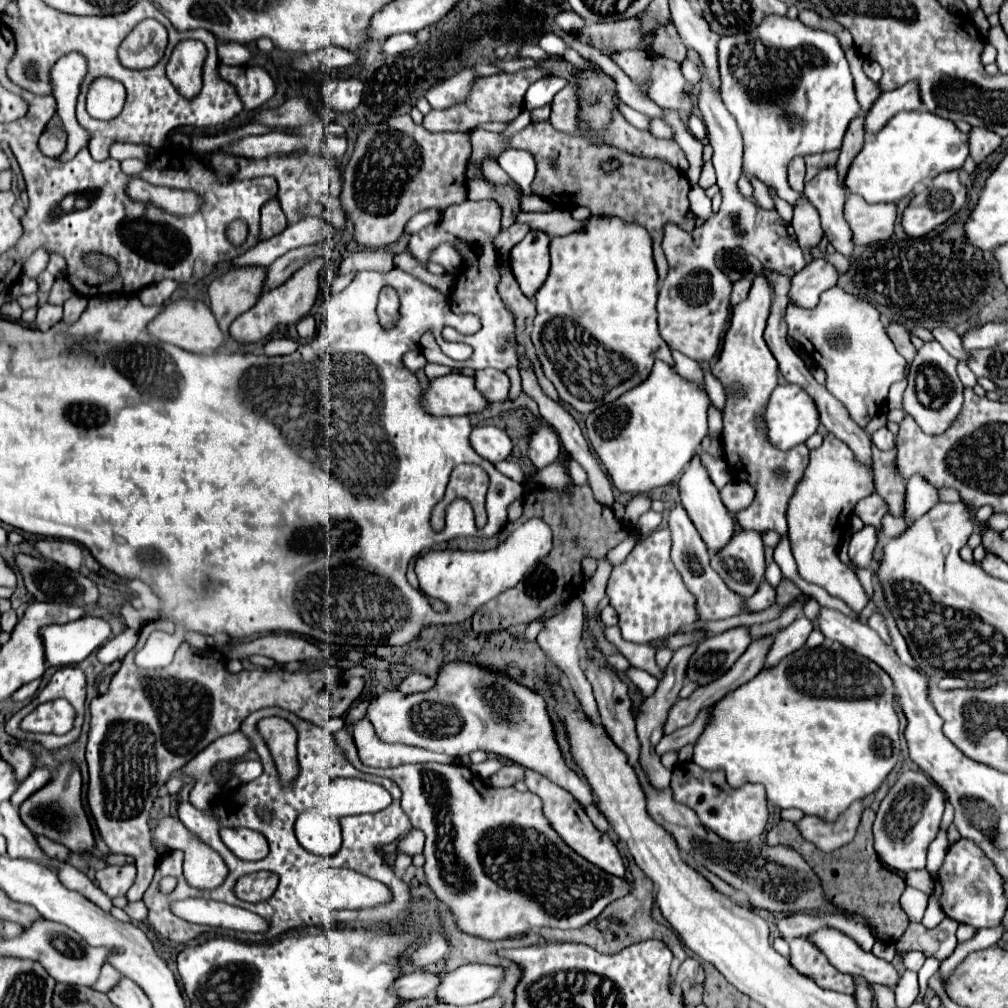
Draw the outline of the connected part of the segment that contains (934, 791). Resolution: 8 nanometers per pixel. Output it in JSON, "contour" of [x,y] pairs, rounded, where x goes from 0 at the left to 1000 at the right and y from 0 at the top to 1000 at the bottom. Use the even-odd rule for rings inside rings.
{"contour":[[[913,764],[893,768],[879,792],[873,796],[867,813],[867,843],[885,861],[893,865],[913,863],[919,859],[919,845],[933,823],[937,806],[937,786]]]}

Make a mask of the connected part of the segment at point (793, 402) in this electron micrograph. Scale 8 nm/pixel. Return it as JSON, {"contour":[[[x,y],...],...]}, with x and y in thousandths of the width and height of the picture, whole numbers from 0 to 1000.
{"contour":[[[778,381],[766,389],[758,417],[762,421],[762,435],[766,440],[774,446],[784,446],[786,442],[800,438],[806,431],[810,431],[813,423],[813,409],[810,409],[810,399],[806,393],[802,393],[802,389],[798,389],[798,385],[792,381]]]}

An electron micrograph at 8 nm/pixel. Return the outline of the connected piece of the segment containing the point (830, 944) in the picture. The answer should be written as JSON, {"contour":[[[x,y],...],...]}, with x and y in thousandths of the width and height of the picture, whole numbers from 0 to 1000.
{"contour":[[[829,921],[810,923],[802,927],[802,933],[806,933],[821,948],[823,956],[833,964],[855,968],[861,974],[877,976],[883,980],[887,980],[891,974],[891,964],[883,954],[873,952],[865,944],[855,942],[855,938],[849,933],[845,933]]]}

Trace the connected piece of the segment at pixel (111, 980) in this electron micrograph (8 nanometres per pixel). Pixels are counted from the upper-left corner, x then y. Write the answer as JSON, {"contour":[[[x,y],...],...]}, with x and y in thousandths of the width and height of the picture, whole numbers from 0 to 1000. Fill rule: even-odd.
{"contour":[[[105,956],[105,958],[101,960],[101,966],[99,966],[99,970],[97,970],[97,976],[93,976],[91,980],[97,982],[97,984],[109,984],[109,980],[113,980],[121,970],[123,970],[123,966],[115,964],[109,956]]]}

